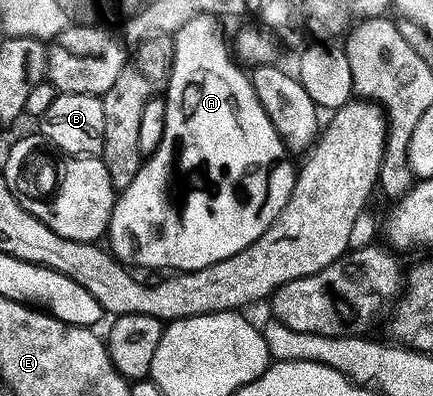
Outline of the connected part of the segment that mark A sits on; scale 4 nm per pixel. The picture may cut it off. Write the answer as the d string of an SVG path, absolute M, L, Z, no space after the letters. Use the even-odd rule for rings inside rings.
M218 16L196 17L193 22L187 23L186 27L182 27L174 36L176 54L174 55L172 78L170 78L166 90L166 129L162 135L162 141L158 151L154 151L140 166L134 183L130 184L128 190L119 194L108 224L106 241L109 241L107 244L110 246L110 252L125 267L137 265L140 269L168 269L164 271L192 273L208 268L212 264L222 263L223 260L246 251L251 244L266 234L266 231L282 215L282 211L296 187L298 165L291 161L293 158L290 156L288 146L278 135L270 115L266 115L266 107L262 107L262 103L258 99L251 76L237 64L230 54L230 45L228 41L224 42L224 29L220 24L222 21Z

